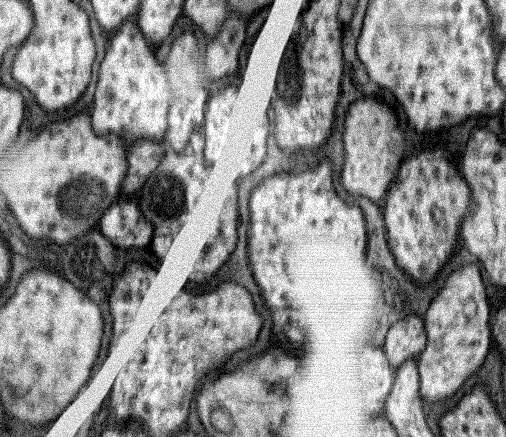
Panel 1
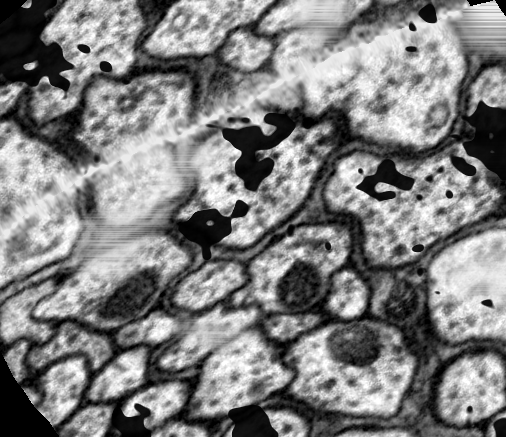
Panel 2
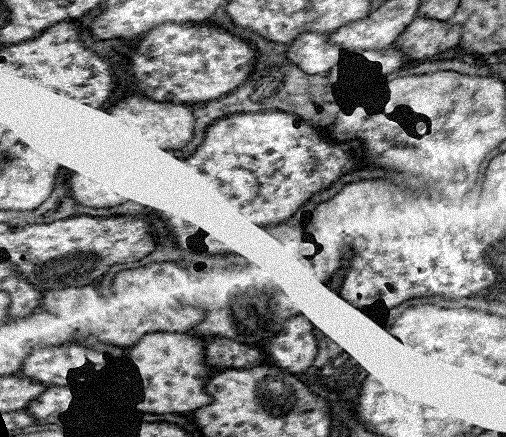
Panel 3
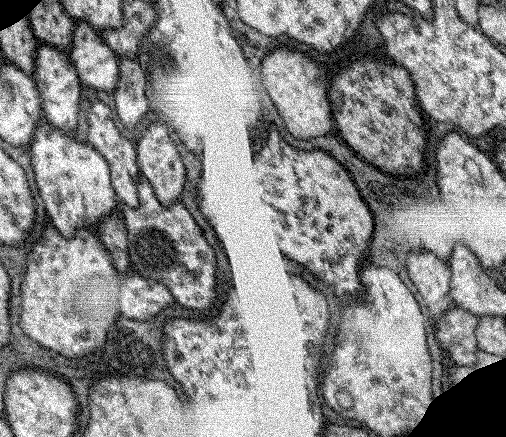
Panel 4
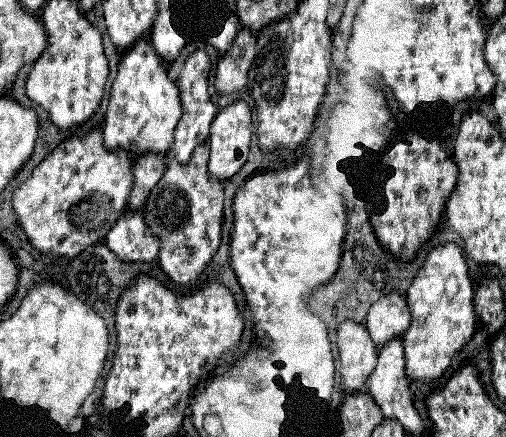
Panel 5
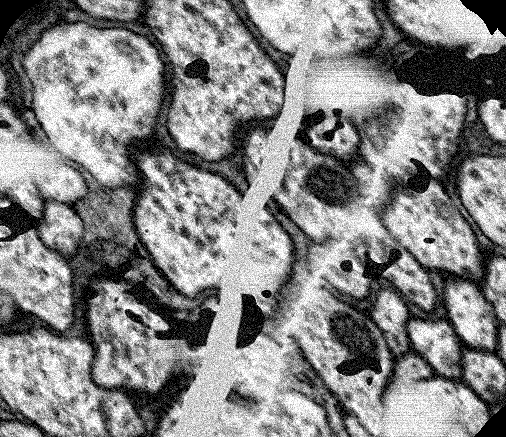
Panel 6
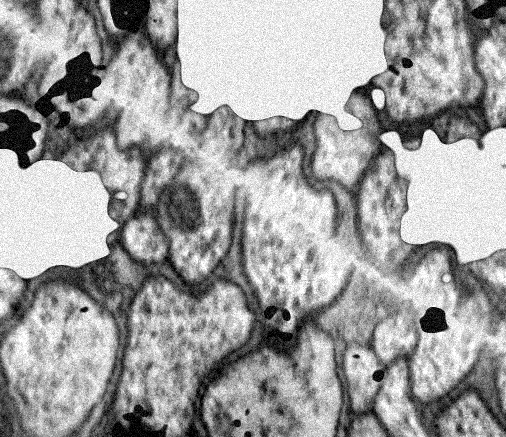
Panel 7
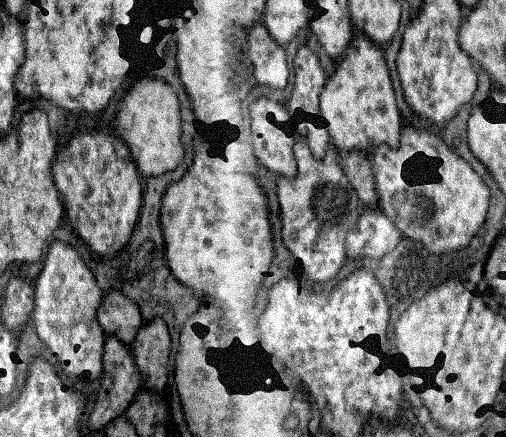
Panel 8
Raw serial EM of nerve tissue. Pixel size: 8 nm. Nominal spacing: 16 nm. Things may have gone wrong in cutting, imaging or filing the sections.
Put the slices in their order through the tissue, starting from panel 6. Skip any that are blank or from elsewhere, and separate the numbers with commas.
6, 7, 2, 1, 5, 4, 8, 3

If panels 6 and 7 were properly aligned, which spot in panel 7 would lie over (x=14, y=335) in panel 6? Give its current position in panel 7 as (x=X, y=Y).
(x=482, y=280)

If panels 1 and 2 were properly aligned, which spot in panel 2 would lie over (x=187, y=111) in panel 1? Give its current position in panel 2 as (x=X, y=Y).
(x=219, y=324)

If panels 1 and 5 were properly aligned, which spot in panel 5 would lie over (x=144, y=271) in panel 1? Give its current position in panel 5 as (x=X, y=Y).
(x=151, y=287)

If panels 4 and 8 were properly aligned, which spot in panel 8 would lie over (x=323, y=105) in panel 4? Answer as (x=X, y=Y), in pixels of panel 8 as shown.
(x=136, y=153)

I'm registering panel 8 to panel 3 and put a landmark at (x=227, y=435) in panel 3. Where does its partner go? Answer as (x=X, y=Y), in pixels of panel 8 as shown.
(x=434, y=151)

